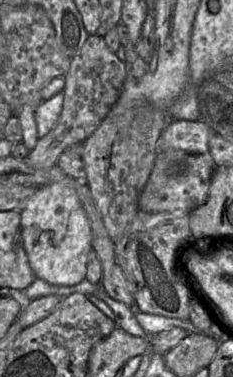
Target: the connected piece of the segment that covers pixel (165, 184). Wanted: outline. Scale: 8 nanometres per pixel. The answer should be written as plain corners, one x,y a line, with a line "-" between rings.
203,120
172,121
164,129
157,141
153,170
139,198
139,210
190,213
207,201
211,180
217,169
209,149
209,139
213,133

